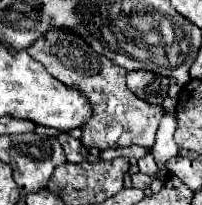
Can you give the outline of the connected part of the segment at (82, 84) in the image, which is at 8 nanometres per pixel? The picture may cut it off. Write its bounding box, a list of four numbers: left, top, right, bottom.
[28,25,164,149]

